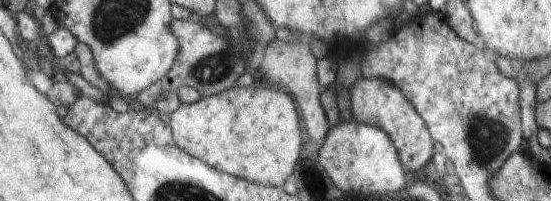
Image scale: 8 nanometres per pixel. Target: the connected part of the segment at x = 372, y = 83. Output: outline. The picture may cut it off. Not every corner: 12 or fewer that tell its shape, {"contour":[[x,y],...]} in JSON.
{"contour":[[361,76],[352,118],[386,131],[409,173],[432,158],[431,132],[392,82]]}

